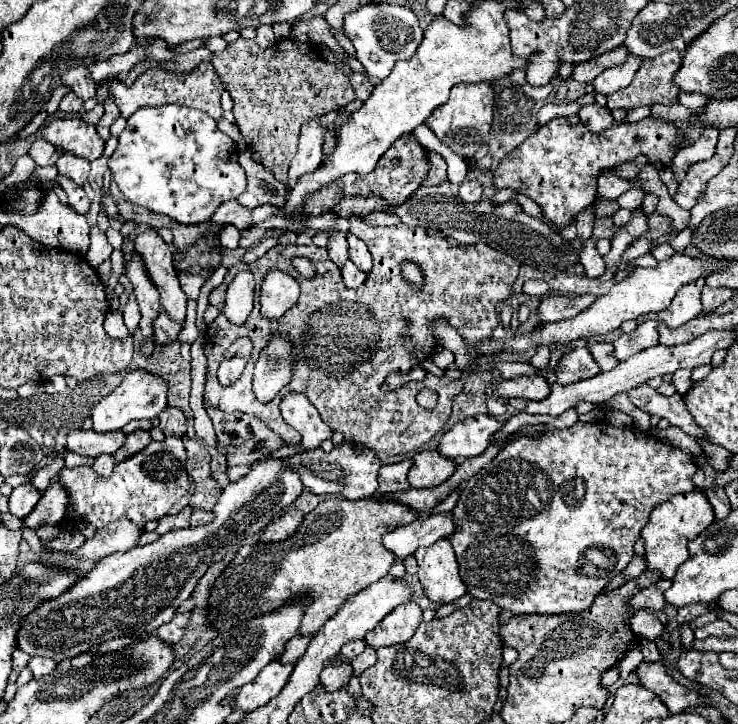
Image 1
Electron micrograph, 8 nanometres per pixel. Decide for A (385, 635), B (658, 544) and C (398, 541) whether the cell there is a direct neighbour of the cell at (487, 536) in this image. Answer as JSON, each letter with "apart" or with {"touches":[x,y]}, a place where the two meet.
{"A":"apart","B":{"touches":[661,503]},"C":{"touches":[454,524]}}

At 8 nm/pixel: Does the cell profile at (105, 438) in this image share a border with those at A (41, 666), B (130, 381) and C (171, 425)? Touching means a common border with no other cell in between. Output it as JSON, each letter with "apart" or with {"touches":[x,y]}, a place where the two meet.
{"A":"apart","B":{"touches":[105,431]},"C":"apart"}

